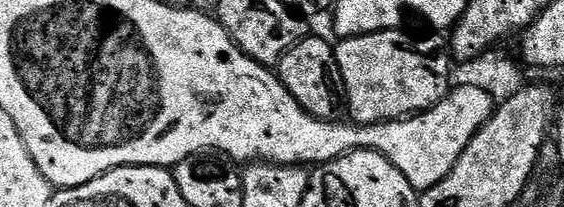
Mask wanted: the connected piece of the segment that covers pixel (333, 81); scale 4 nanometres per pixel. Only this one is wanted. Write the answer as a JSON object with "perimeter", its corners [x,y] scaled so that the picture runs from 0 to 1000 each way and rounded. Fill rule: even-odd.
{"perimeter":[[[546,169],[504,285],[496,285],[489,319],[493,377],[504,401],[504,420],[539,517],[546,556],[553,556],[569,585],[605,585],[615,560],[613,425],[610,420],[610,362],[603,362],[603,304],[596,304],[592,217],[578,203],[571,179]]]}

